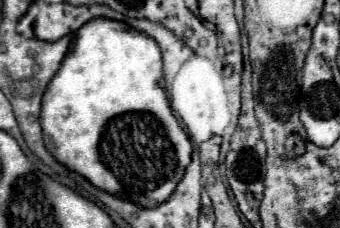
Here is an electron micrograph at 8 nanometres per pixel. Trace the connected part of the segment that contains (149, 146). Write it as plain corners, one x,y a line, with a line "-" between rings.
88,21
76,31
74,45
42,97
40,125
46,149
58,163
114,197
130,201
140,209
162,205
168,201
192,161
192,143
172,115
160,79
162,55
154,39
120,21

